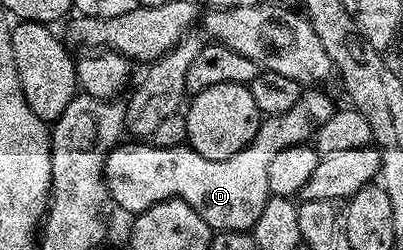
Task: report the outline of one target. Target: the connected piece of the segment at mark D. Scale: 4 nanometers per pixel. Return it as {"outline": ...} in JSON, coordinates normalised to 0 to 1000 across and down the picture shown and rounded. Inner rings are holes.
{"outline":[[[797,356],[749,360],[747,400],[712,452],[650,472],[638,544],[553,644],[524,644],[484,612],[467,580],[400,592],[362,580],[350,564],[293,580],[261,628],[261,736],[270,788],[293,832],[323,844],[337,868],[375,820],[402,812],[407,796],[452,796],[514,884],[514,900],[541,924],[625,928],[653,820],[672,788],[663,740],[663,676],[672,628],[685,628],[700,596],[744,572],[767,572],[789,508],[799,508],[826,464],[831,416]]]}

